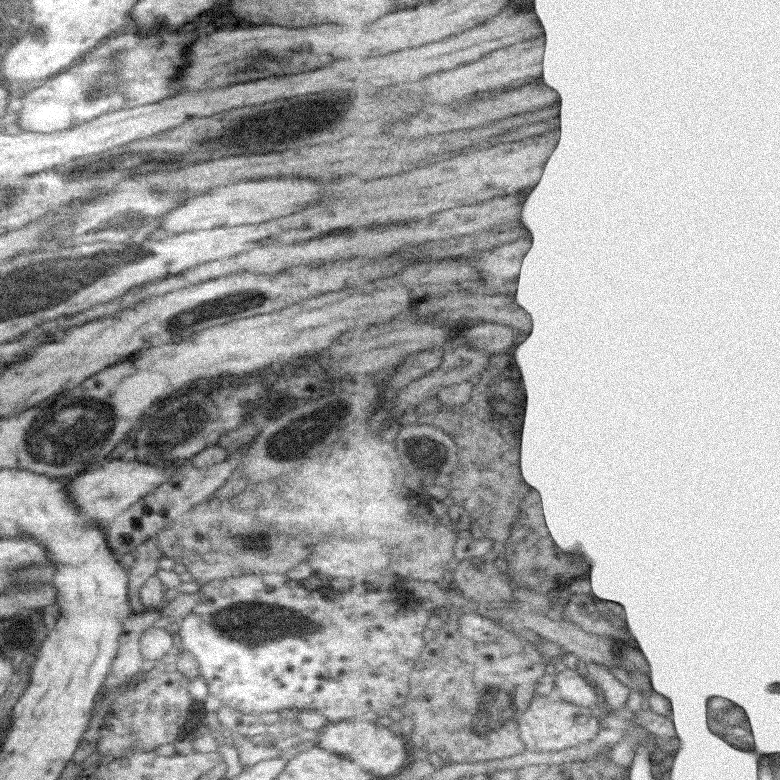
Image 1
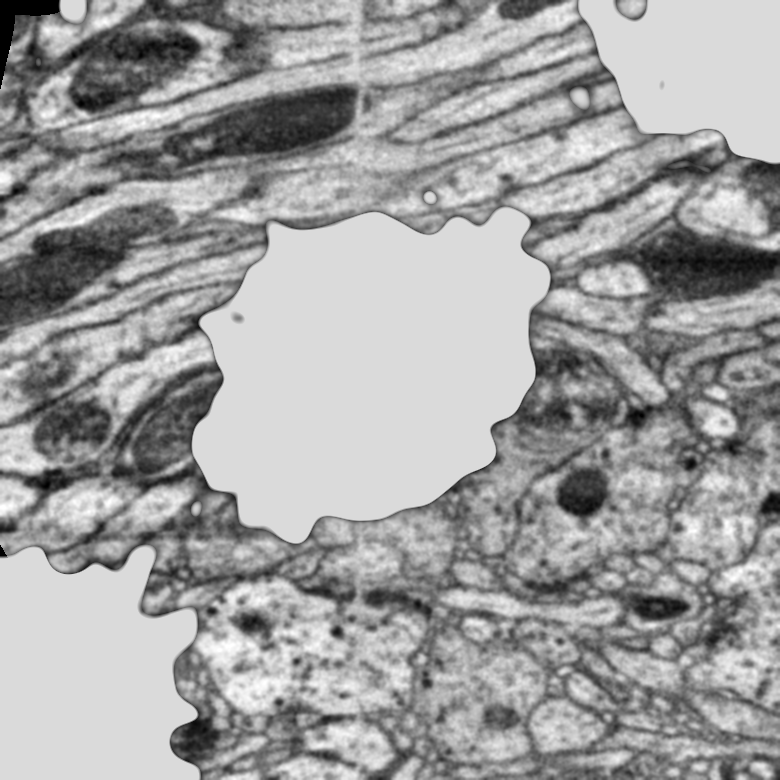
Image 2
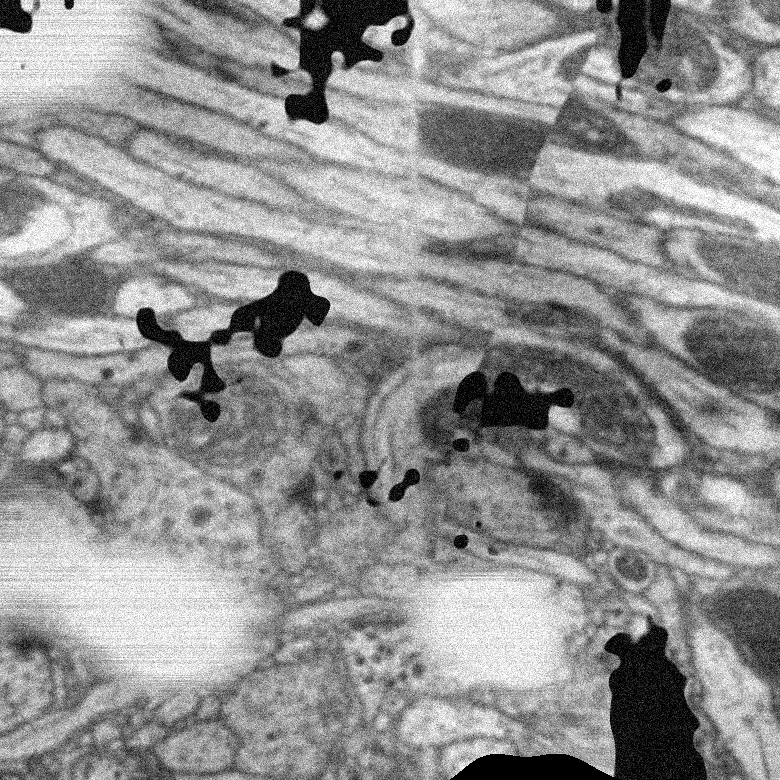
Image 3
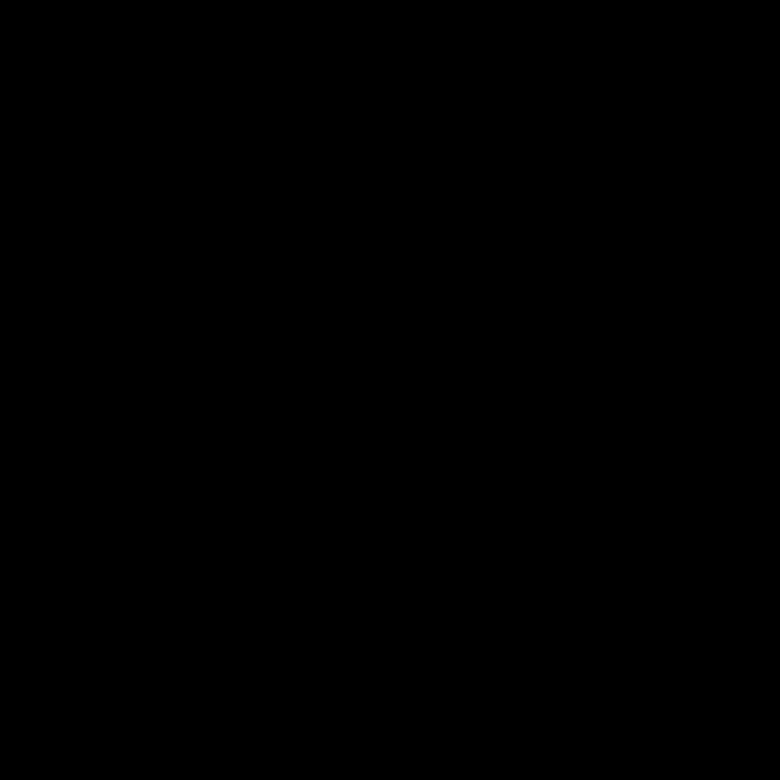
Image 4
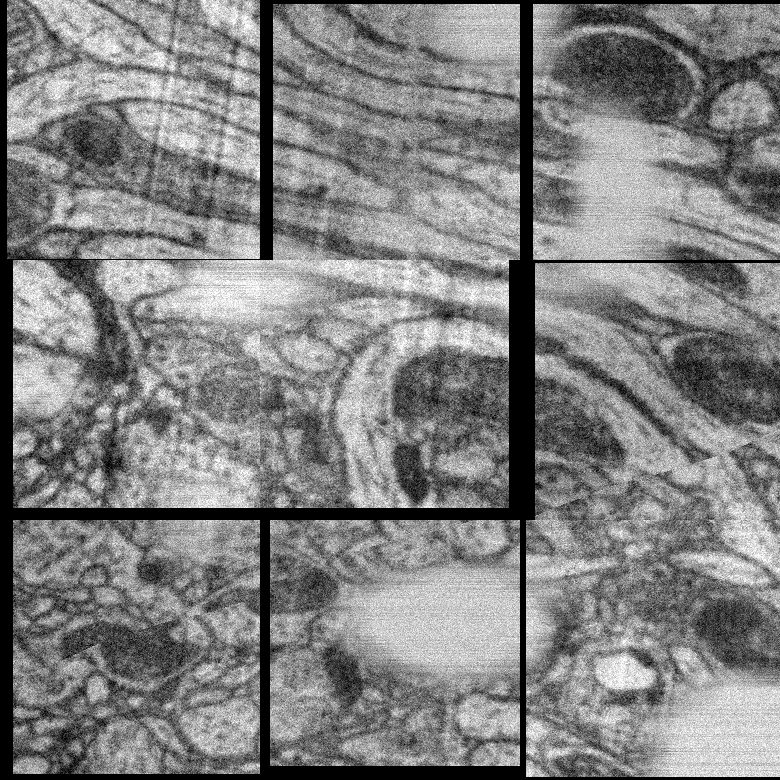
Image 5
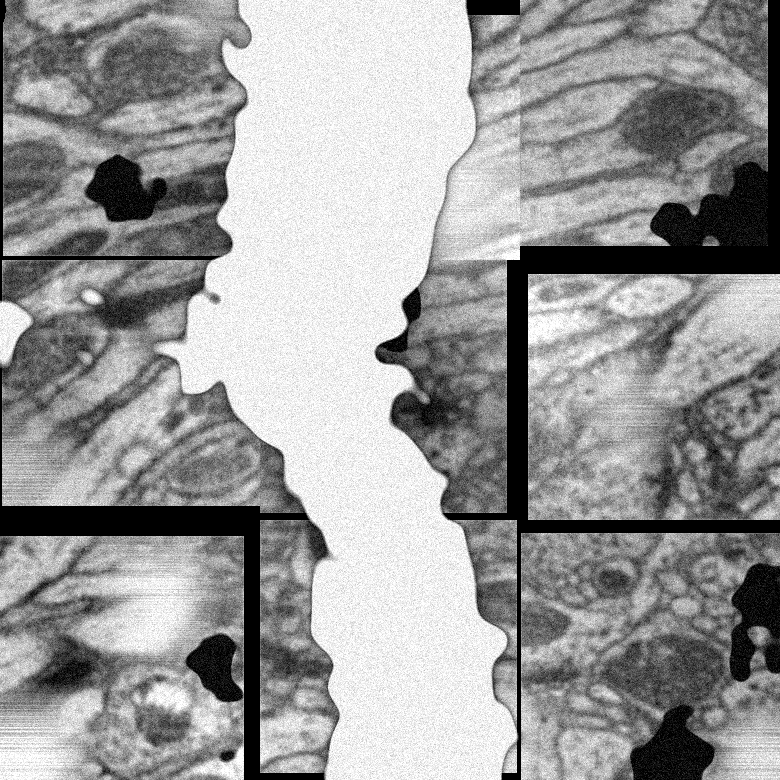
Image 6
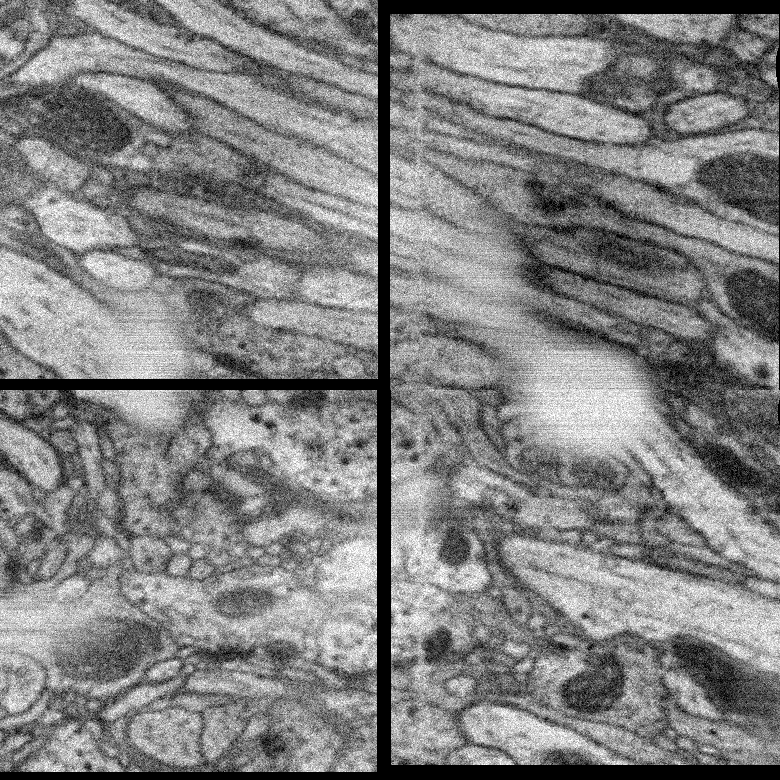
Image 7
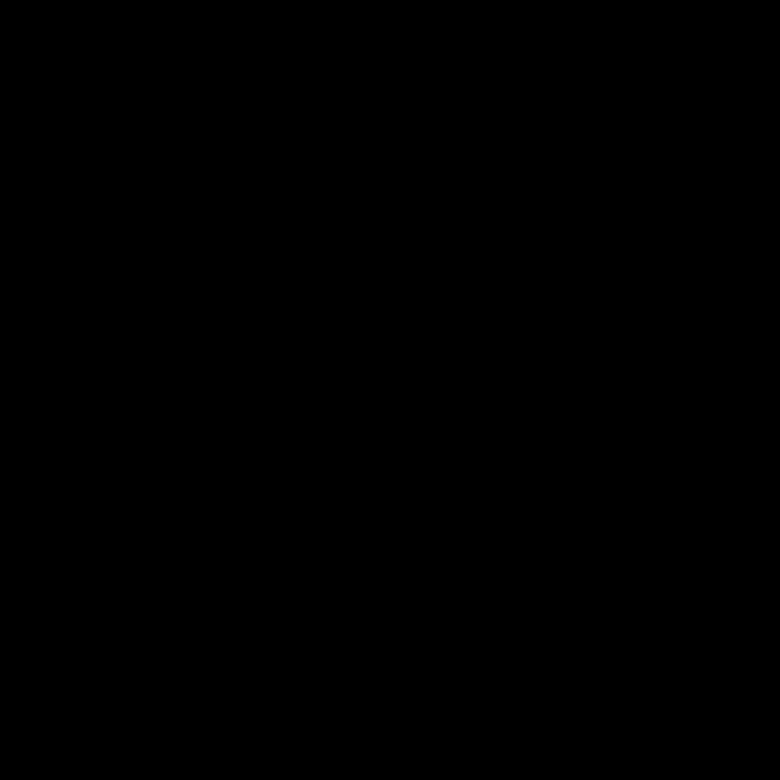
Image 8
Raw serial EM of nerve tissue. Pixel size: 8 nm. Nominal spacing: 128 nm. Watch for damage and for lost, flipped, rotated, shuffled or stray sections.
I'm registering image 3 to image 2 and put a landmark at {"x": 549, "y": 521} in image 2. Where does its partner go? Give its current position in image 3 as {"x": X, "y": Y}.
{"x": 224, "y": 540}

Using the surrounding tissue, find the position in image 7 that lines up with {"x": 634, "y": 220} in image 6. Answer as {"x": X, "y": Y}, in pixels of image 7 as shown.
{"x": 120, "y": 223}

